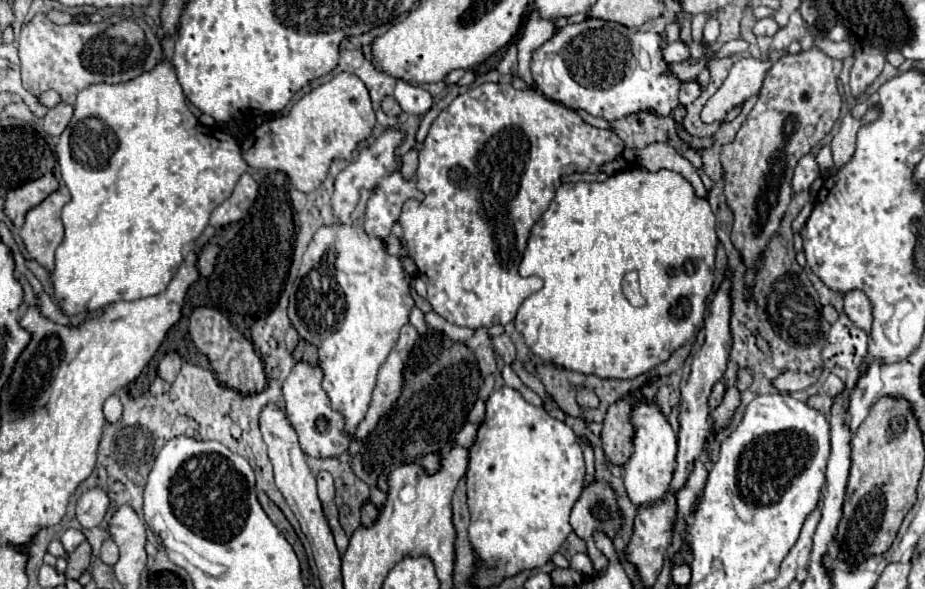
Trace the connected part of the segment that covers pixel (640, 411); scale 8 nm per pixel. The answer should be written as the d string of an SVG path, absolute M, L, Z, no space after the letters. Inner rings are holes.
M654 400L650 404L638 404L634 408L632 424L636 428L634 454L624 464L624 486L632 504L644 506L662 500L670 488L672 474L676 468L676 434L672 432L668 420L660 414Z

